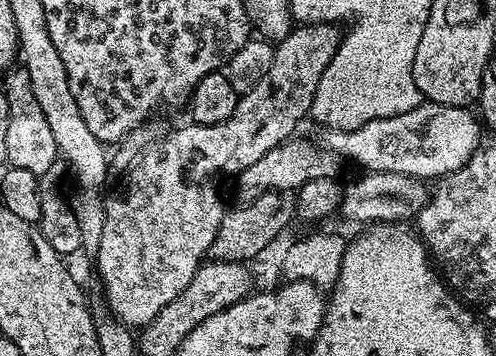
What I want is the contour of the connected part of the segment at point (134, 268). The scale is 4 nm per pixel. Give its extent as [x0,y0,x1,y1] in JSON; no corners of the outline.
[96,23,343,329]

